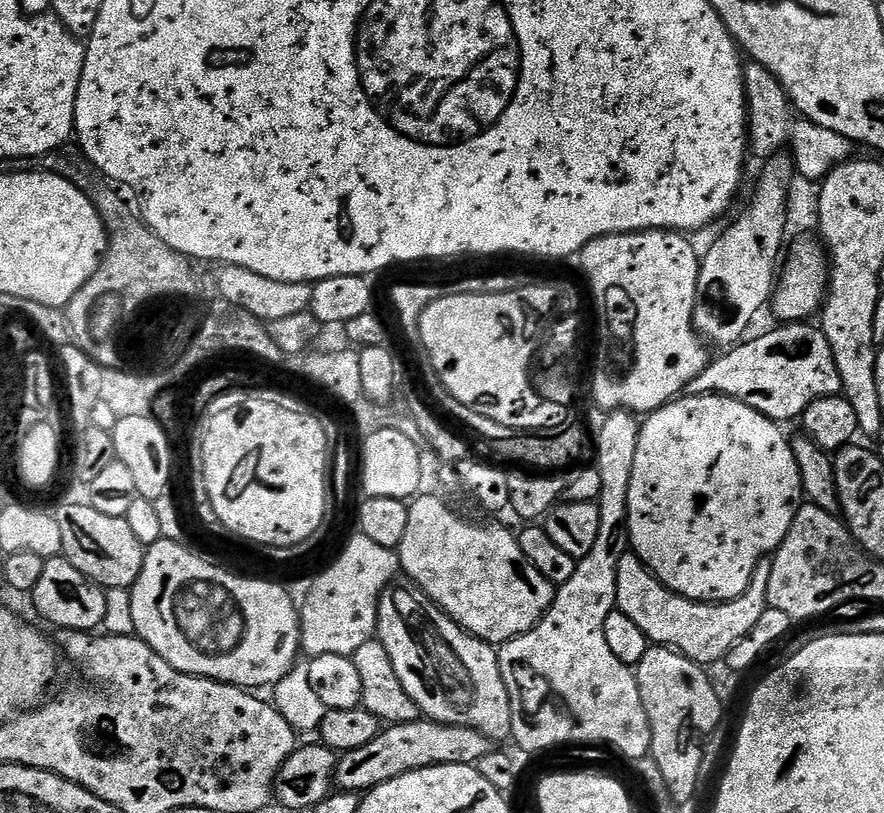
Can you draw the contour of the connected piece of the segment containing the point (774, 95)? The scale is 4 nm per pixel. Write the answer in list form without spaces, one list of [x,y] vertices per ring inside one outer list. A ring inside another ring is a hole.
[[[753,63],[745,69],[745,91],[749,109],[750,150],[762,160],[771,159],[783,151],[782,146],[790,140],[794,150],[794,164],[799,173],[809,177],[824,176],[832,167],[843,166],[853,159],[854,142],[834,130],[826,130],[820,125],[800,118],[796,112],[788,91],[779,79],[766,67]],[[796,117],[796,118],[795,118]]]

